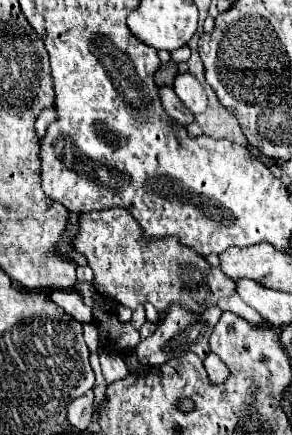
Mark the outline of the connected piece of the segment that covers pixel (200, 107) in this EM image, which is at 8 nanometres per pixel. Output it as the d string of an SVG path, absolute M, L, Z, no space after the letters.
M179 74L175 78L173 84L175 94L181 98L181 102L193 112L193 114L201 114L207 108L207 96L205 90L201 86L201 82L193 76L193 74Z

